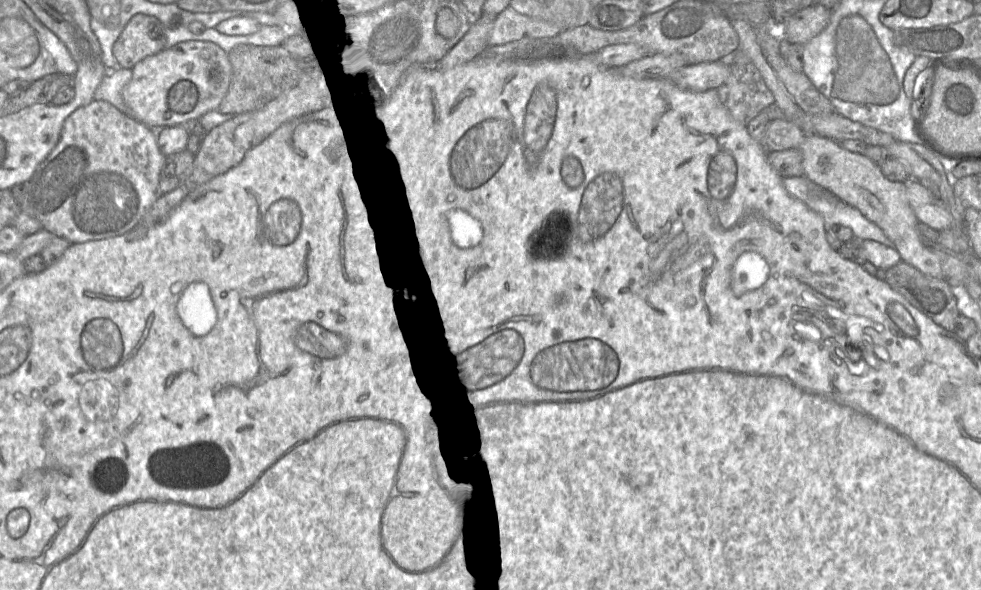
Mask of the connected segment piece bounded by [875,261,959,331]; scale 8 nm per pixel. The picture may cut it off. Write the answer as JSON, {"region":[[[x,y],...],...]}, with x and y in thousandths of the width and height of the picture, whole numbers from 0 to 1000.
{"region":[[[917,442],[906,454],[895,454],[893,471],[904,480],[912,495],[920,502],[932,522],[947,537],[960,556],[971,561],[978,536],[976,510],[969,485],[961,471],[952,471],[938,461],[930,449]]]}

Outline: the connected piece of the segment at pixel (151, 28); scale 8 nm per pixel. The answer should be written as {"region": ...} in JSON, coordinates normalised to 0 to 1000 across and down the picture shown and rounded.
{"region":[[[137,25],[115,76],[120,112],[135,117],[141,105],[168,83],[169,58],[165,37],[153,25]]]}

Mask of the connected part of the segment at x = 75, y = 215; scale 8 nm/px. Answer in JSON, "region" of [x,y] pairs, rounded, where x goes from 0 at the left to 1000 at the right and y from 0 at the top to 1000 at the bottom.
{"region":[[[96,168],[90,178],[77,185],[65,205],[61,234],[57,247],[40,278],[32,302],[24,310],[22,339],[19,342],[20,358],[40,373],[44,388],[47,392],[54,395],[58,402],[65,403],[71,412],[110,405],[136,390],[143,380],[147,364],[163,334],[162,303],[169,278],[170,266],[166,263],[161,249],[159,224],[160,220],[156,220],[143,208],[135,197],[126,193],[109,171]]]}

